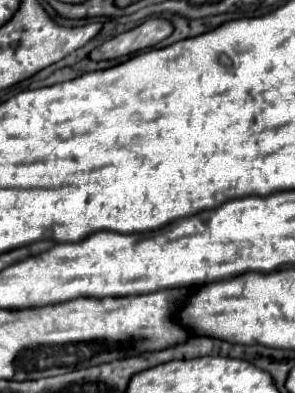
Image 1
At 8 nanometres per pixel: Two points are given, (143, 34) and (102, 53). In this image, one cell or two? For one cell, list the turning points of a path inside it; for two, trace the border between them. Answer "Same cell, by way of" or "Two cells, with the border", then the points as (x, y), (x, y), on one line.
Same cell, by way of (122, 46)

